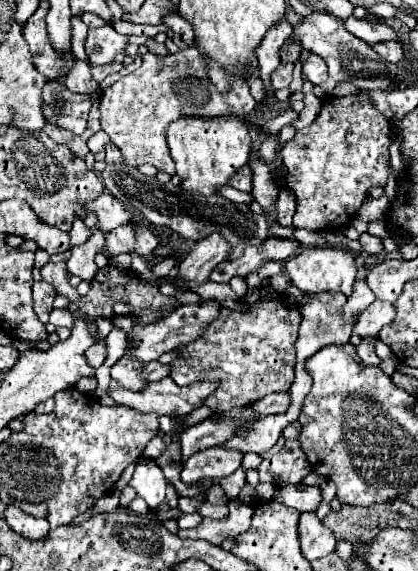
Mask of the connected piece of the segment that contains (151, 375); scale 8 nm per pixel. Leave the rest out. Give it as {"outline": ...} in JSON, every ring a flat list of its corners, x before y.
{"outline":[[159,362,145,364,145,378,149,378,149,382,157,382,165,376,169,376,169,364,165,364,165,366]]}

